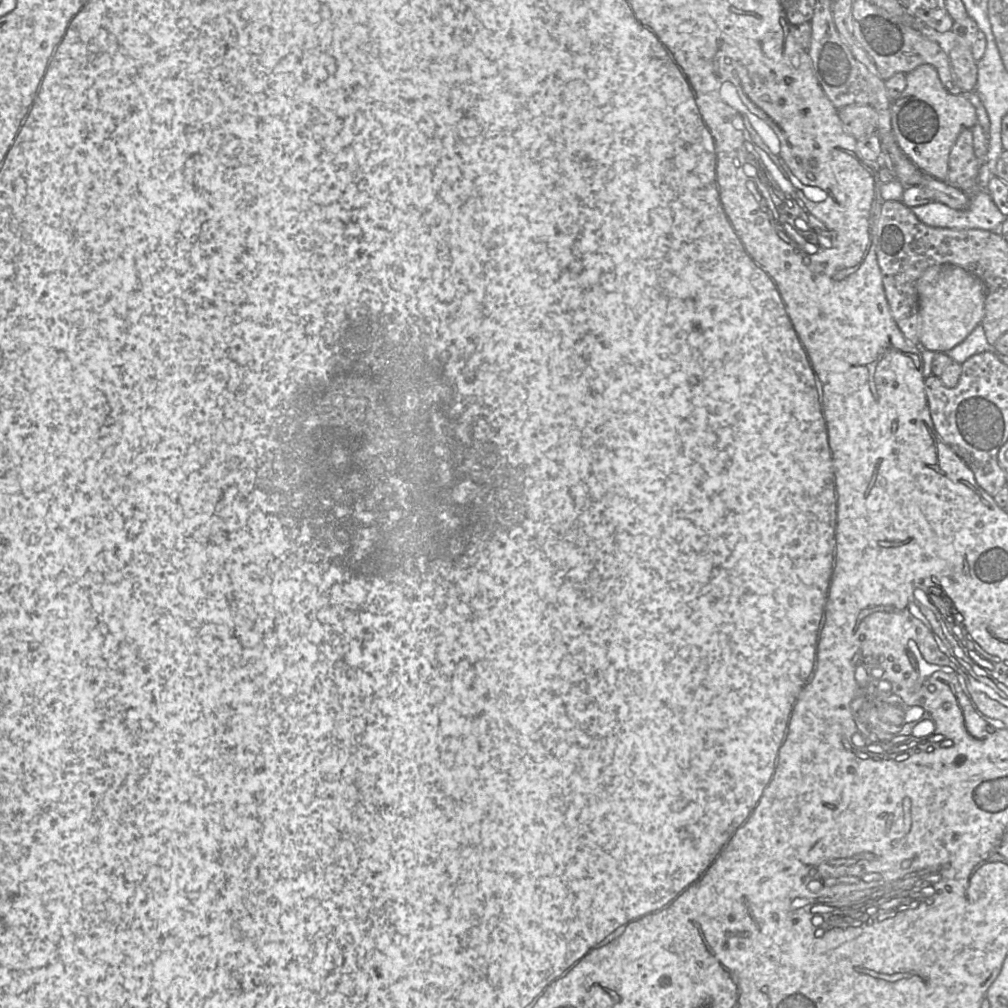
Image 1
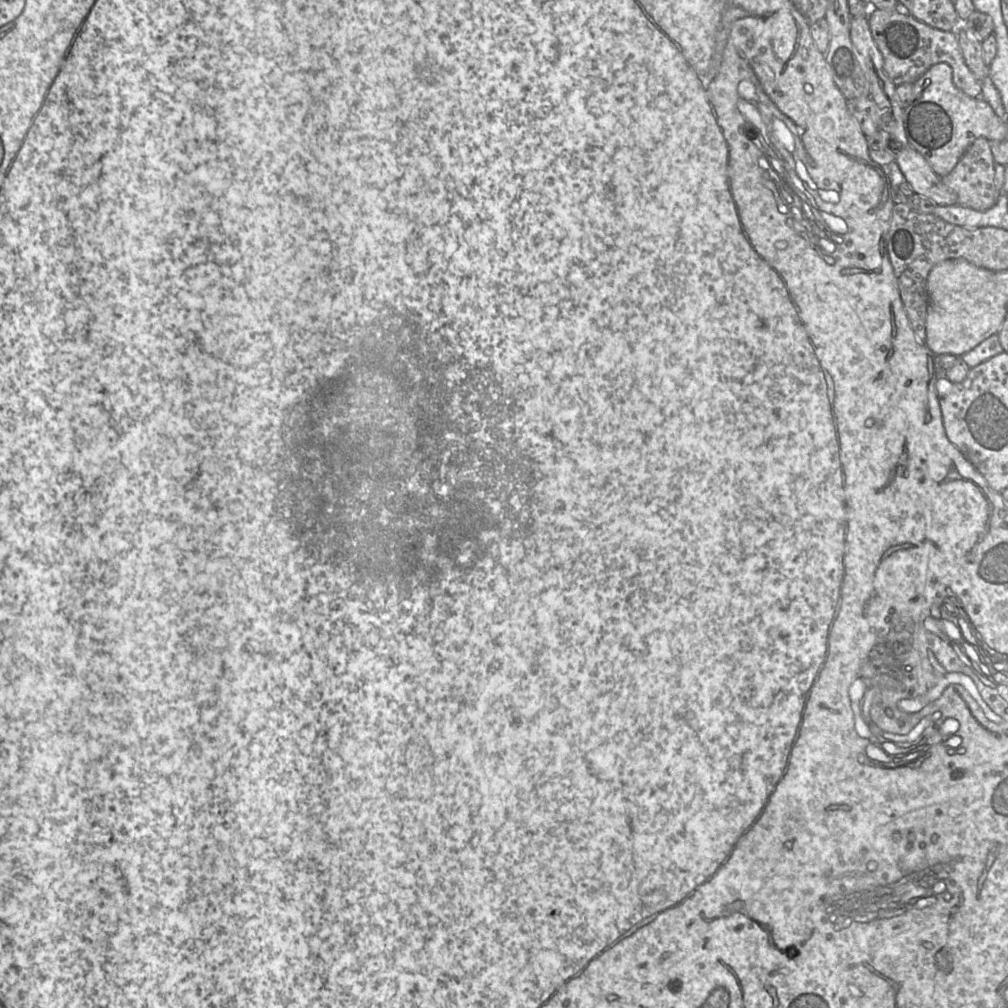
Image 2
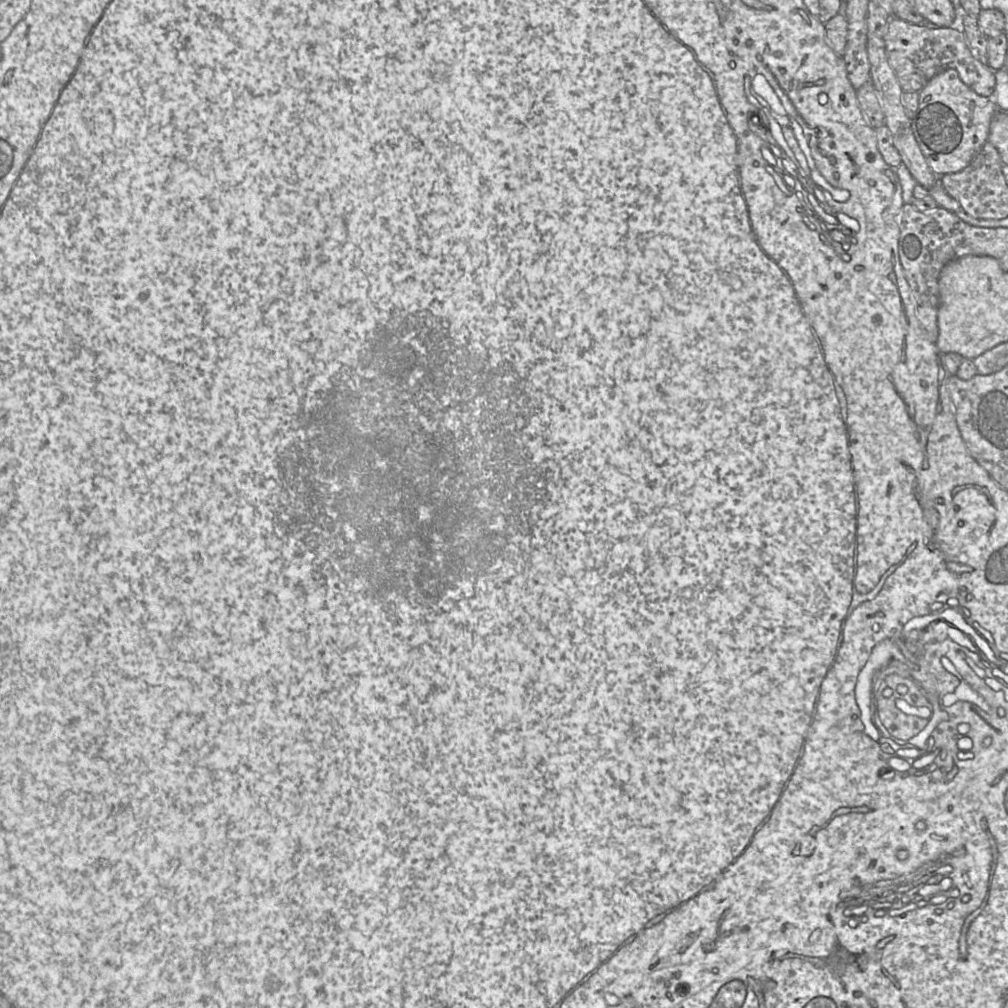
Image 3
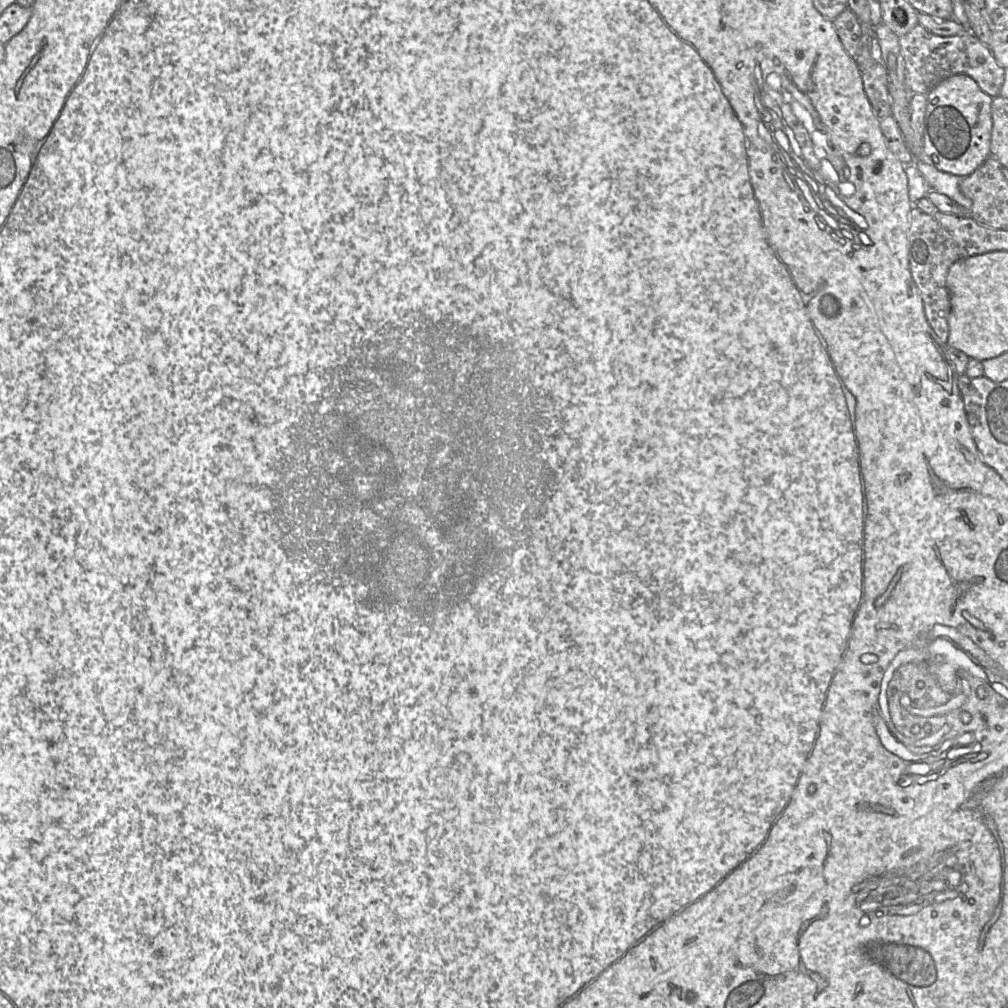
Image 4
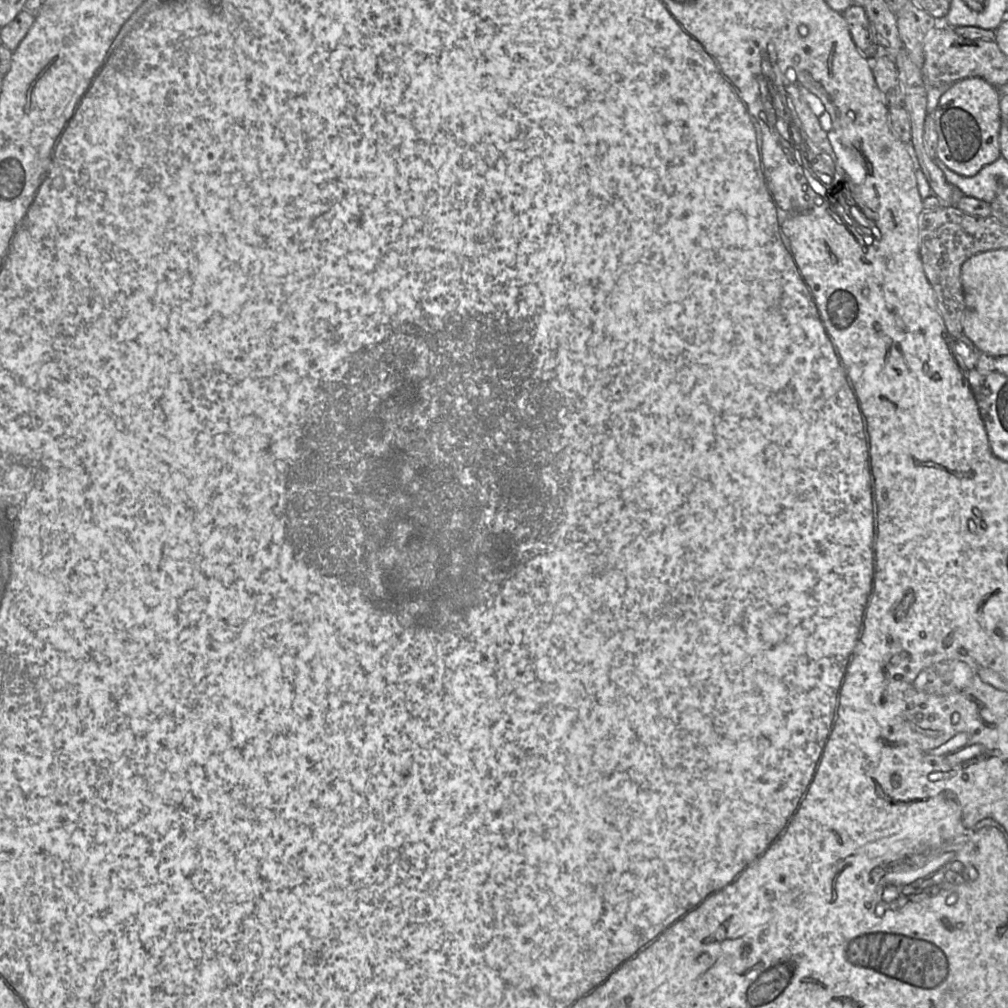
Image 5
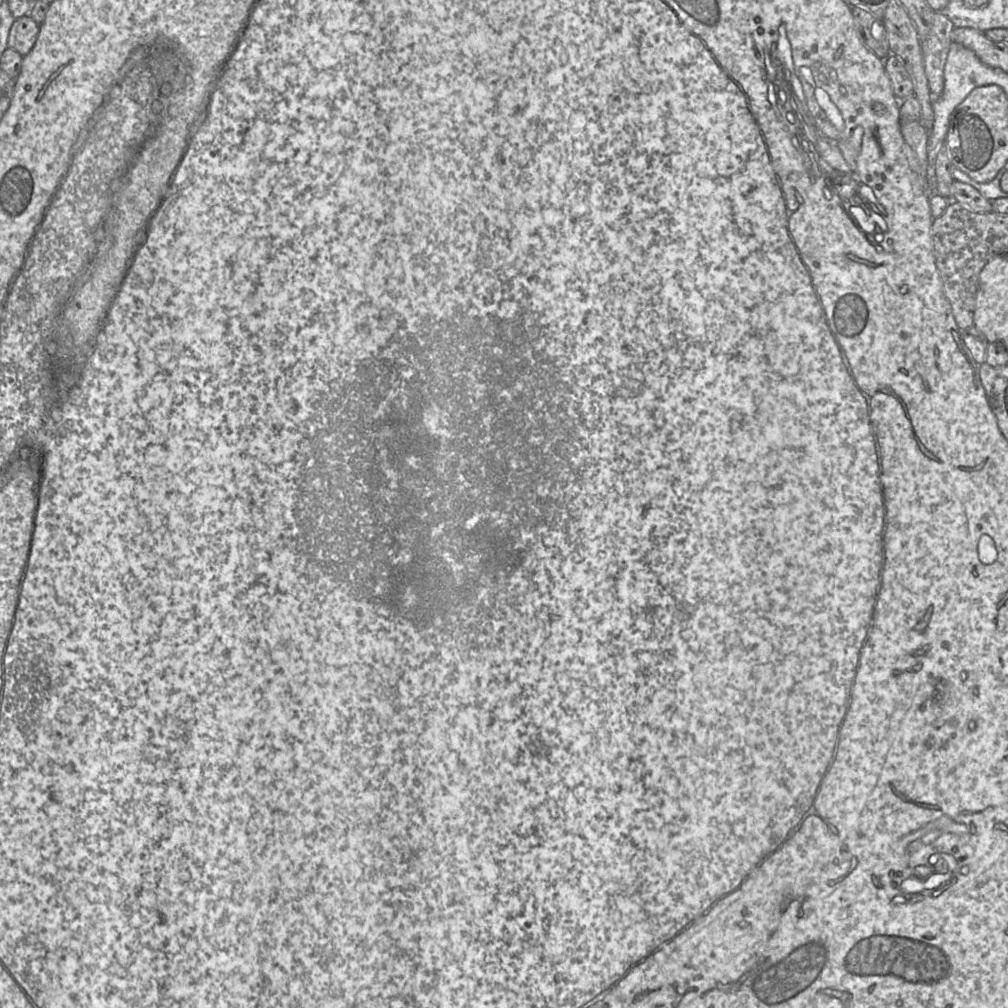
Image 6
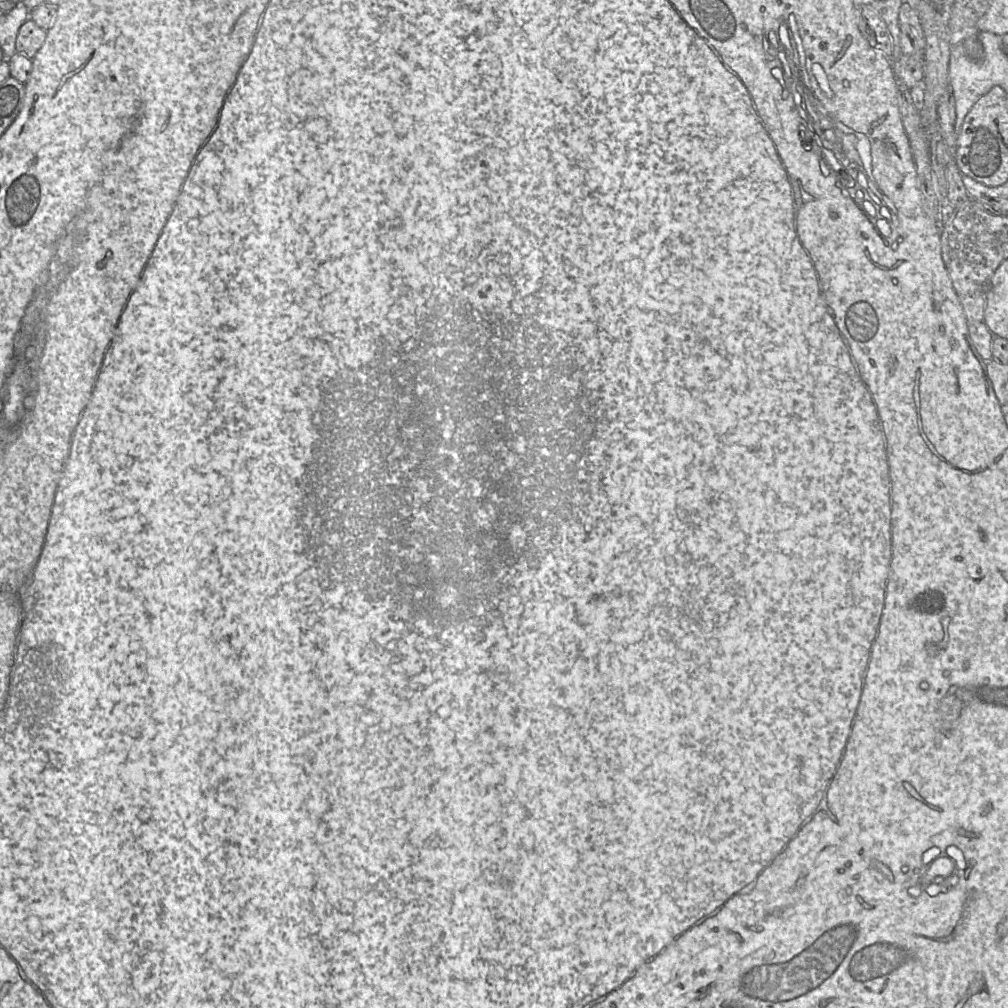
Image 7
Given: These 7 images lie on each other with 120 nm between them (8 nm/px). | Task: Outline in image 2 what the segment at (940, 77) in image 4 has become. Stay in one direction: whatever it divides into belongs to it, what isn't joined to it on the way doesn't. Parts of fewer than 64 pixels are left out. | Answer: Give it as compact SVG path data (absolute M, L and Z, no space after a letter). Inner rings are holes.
M875 8L867 17L873 39L884 59L884 70L889 79L898 86L913 84L932 65L947 63L952 68L954 85L972 98L981 98L982 81L978 80L965 63L958 36L927 25L909 14L895 10Z

